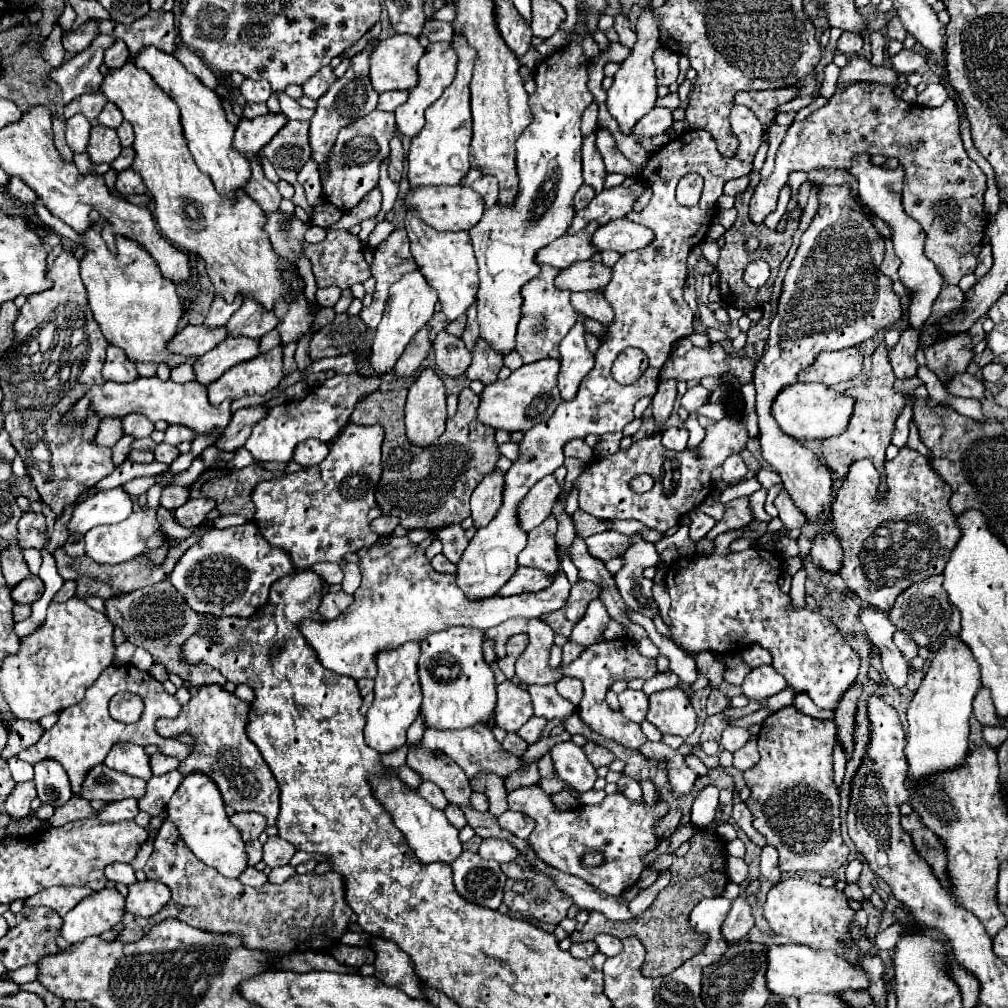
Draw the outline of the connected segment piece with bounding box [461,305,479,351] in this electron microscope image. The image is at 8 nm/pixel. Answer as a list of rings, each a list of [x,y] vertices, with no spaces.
[[[471,305],[467,311],[467,329],[461,335],[465,347],[471,351],[475,345],[475,339],[479,339],[479,327],[477,327],[477,305]]]

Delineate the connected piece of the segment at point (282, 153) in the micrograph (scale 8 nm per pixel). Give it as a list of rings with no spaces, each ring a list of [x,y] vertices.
[[[289,121],[263,149],[263,157],[275,167],[277,175],[297,187],[297,173],[311,157],[309,121]]]

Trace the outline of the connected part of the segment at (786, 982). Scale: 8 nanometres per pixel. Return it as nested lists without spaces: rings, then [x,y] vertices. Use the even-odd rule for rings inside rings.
[[[771,945],[767,947],[767,987],[771,993],[801,997],[807,993],[843,993],[869,987],[867,973],[851,965],[845,957],[831,951],[811,951],[805,945]]]

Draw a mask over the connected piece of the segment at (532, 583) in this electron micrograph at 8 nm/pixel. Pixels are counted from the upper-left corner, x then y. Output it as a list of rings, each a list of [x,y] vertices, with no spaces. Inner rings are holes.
[[[519,567],[515,575],[505,583],[505,587],[499,591],[499,595],[509,597],[509,595],[521,595],[529,591],[541,591],[547,589],[553,583],[555,577],[547,577],[541,569],[531,569],[531,567]]]

